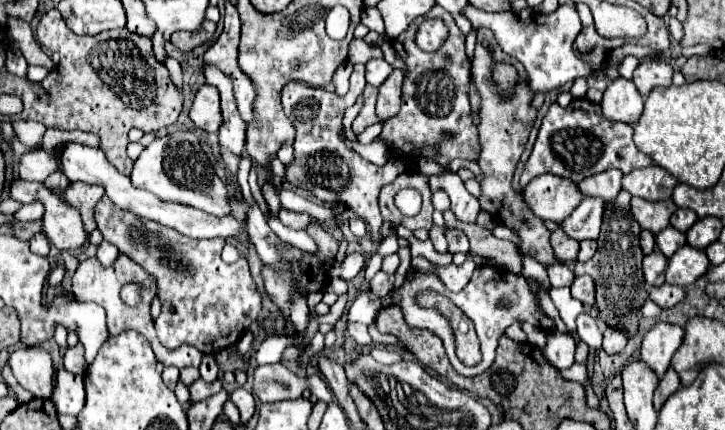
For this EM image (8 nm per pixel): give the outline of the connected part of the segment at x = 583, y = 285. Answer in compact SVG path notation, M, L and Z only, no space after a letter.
M578 276L572 282L572 296L586 306L594 306L596 304L596 284L594 284L594 280L590 276Z

